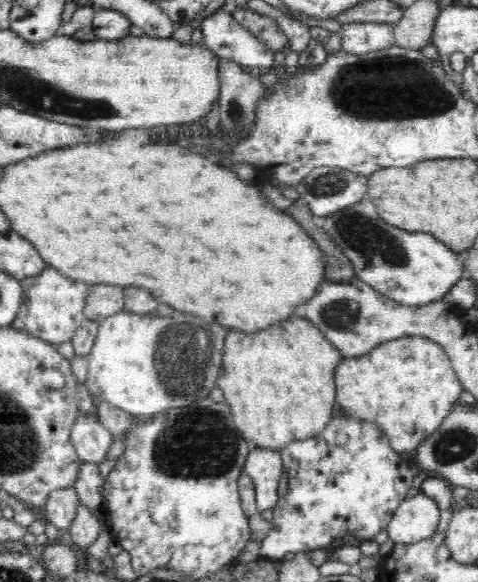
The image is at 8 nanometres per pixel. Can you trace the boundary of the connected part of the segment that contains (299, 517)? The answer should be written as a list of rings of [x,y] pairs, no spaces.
[[[345,412],[342,417],[331,419],[331,421],[329,421],[327,425],[324,425],[315,435],[307,439],[299,440],[298,442],[291,442],[289,445],[278,450],[278,452],[283,462],[283,471],[288,473],[288,490],[287,494],[280,497],[279,501],[272,507],[273,518],[271,522],[273,528],[269,531],[269,535],[267,535],[261,544],[260,557],[263,559],[281,561],[287,553],[297,554],[298,552],[307,552],[317,548],[324,549],[327,555],[331,555],[343,547],[360,547],[365,541],[373,541],[377,533],[383,531],[383,529],[387,529],[389,520],[393,517],[394,511],[401,505],[402,501],[405,501],[405,495],[407,495],[407,491],[409,491],[411,485],[413,485],[413,472],[411,472],[411,469],[403,462],[403,459],[399,456],[400,453],[390,446],[388,437],[375,424],[352,419]]]

